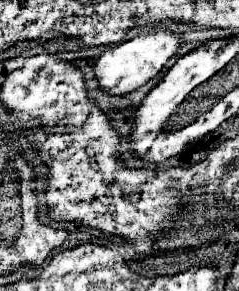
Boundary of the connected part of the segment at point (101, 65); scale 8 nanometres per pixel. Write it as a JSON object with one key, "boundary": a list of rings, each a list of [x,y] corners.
{"boundary":[[[161,28],[147,34],[139,34],[115,48],[107,48],[95,62],[95,76],[99,80],[99,88],[109,94],[127,94],[137,90],[139,86],[155,78],[171,58],[175,58],[181,48],[181,38],[183,34]]]}

